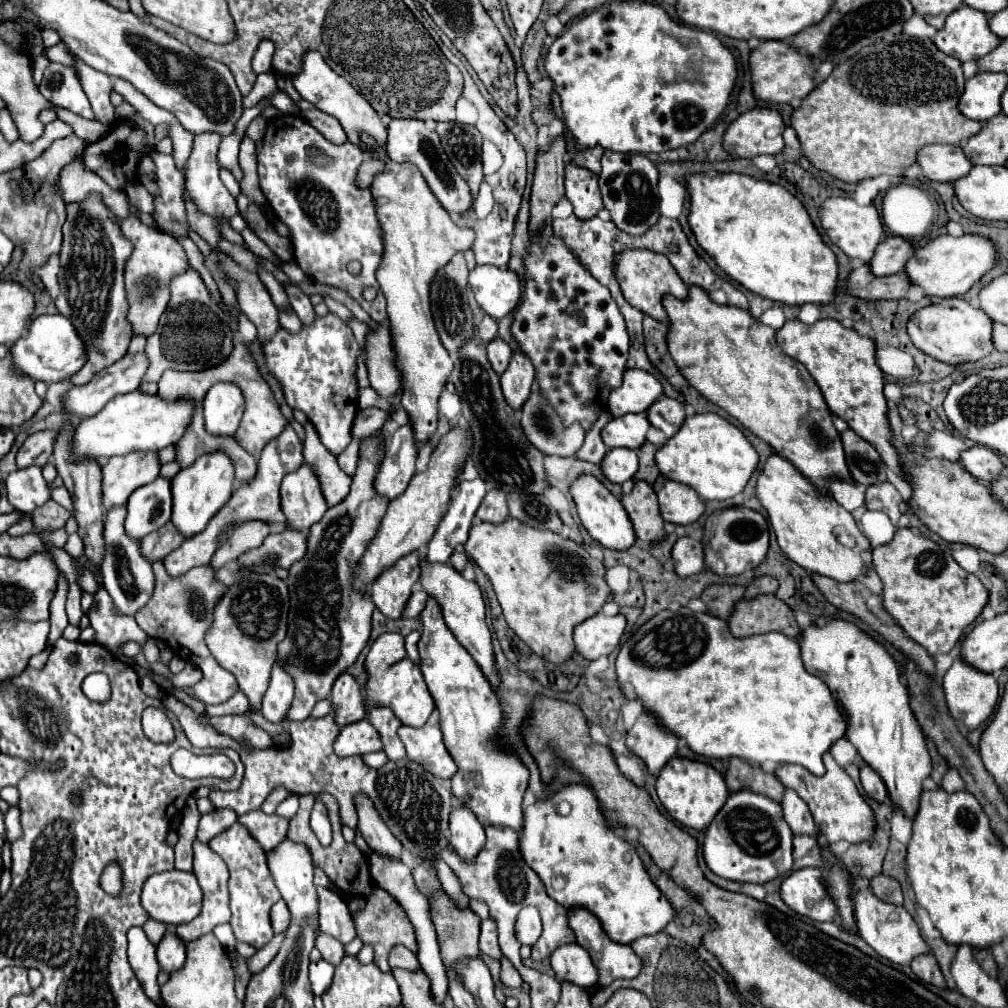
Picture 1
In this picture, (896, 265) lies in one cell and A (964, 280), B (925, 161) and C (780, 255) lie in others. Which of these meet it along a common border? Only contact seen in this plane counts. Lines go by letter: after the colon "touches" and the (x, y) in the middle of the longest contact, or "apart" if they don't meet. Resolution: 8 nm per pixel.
A: touches (908, 260)
B: apart
C: apart

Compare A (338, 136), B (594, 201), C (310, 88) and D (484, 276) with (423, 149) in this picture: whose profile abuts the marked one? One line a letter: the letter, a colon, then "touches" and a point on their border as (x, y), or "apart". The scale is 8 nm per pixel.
A: apart
B: apart
C: touches (386, 137)
D: apart

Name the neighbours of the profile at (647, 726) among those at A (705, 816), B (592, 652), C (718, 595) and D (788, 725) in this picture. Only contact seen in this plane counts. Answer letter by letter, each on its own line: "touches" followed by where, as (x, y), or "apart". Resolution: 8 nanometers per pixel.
A: touches (665, 764)
B: apart
C: apart
D: touches (660, 724)

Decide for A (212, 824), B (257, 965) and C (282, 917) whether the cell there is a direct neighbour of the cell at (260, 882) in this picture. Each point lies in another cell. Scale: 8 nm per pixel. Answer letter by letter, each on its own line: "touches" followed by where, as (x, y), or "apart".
A: touches (222, 832)
B: touches (267, 943)
C: touches (270, 917)

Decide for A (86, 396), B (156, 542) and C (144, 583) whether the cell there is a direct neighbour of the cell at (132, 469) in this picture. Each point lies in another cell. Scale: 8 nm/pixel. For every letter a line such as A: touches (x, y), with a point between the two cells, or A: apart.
A: apart
B: apart
C: touches (116, 507)

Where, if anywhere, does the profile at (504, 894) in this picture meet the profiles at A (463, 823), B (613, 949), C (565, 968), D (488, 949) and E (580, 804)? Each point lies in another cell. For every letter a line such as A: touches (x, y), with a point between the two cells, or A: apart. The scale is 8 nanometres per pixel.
A: touches (476, 854)
B: touches (569, 926)
C: touches (559, 947)
D: touches (494, 921)
E: touches (538, 876)

